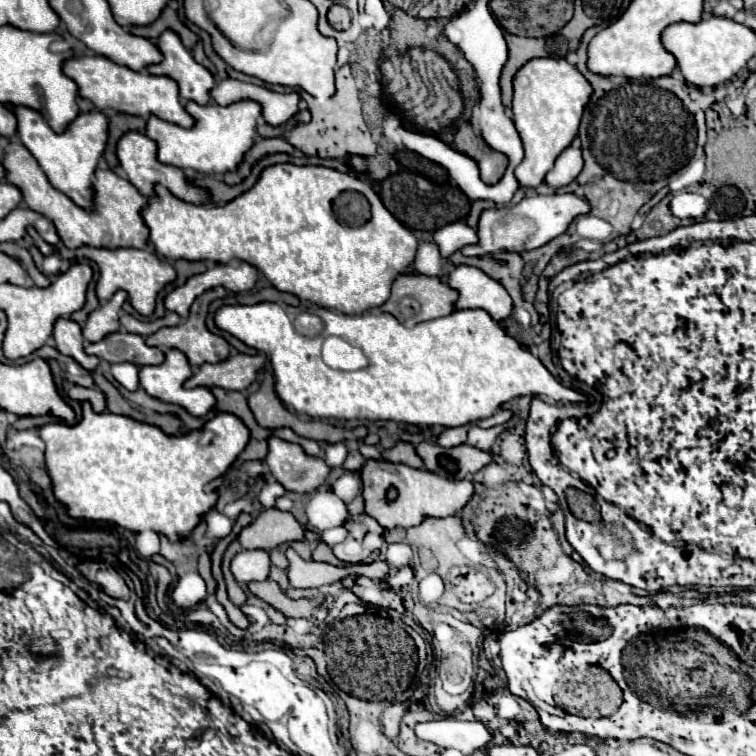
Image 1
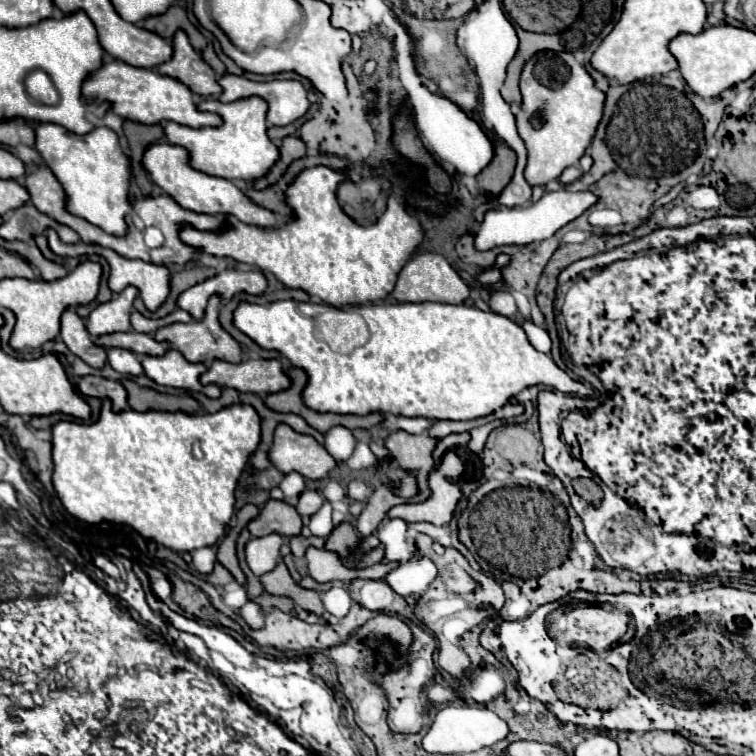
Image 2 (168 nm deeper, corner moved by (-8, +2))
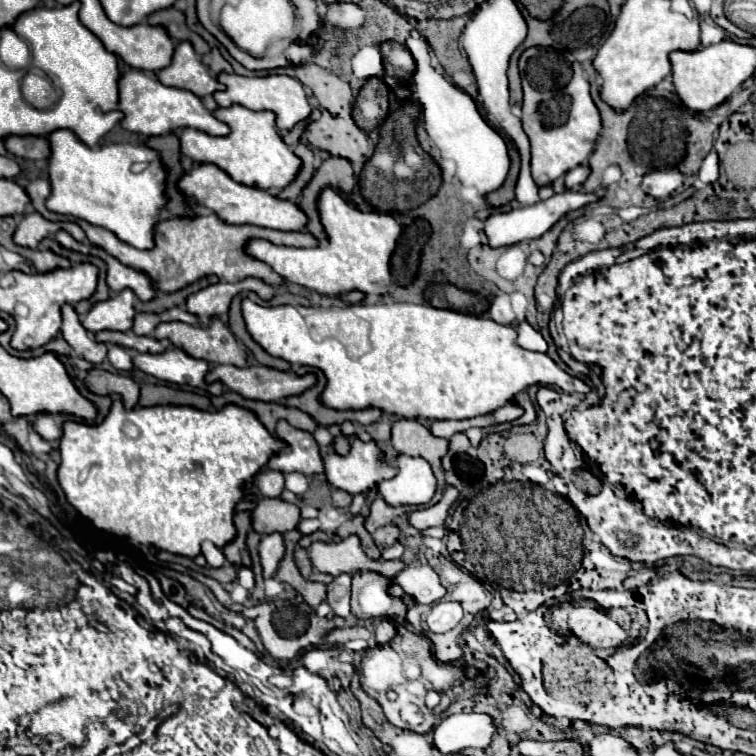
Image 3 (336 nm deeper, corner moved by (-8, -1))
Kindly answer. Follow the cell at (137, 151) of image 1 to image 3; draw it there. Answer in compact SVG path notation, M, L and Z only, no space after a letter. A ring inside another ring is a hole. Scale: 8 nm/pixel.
M199 164L193 170L183 172L183 176L177 182L177 188L187 200L197 198L199 206L211 208L227 224L255 224L255 226L275 228L275 230L285 230L285 232L303 230L303 224L307 224L307 216L299 212L297 204L289 200L279 200L259 188L237 184L221 168L213 164Z

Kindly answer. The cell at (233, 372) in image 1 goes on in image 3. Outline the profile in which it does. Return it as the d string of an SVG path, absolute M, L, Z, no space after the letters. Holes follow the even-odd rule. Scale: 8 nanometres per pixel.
M225 364L211 368L205 380L207 384L223 382L229 390L247 396L251 400L263 400L263 402L279 402L287 396L305 392L311 384L315 384L313 374L295 376L267 366L235 368Z

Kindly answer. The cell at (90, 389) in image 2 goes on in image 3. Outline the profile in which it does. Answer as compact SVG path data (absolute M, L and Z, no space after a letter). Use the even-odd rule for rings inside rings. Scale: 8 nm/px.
M99 368L89 370L87 378L85 378L85 386L99 396L111 396L111 394L119 394L123 400L125 410L133 410L139 398L139 386L123 374L111 374Z

